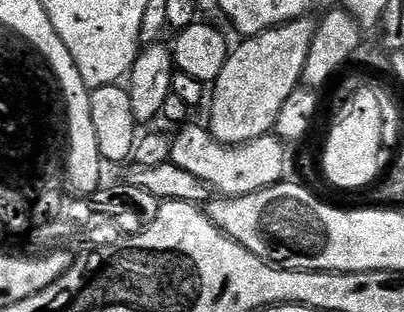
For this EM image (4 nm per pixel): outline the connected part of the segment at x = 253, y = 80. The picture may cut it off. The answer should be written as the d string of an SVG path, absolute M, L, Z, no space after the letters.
M307 16L296 18L294 22L289 22L285 26L275 26L263 34L244 37L243 43L228 53L225 68L213 83L215 95L211 98L209 129L215 138L229 146L240 146L258 138L268 137L274 131L277 116L284 114L283 109L289 96L293 96L293 92L300 89L307 73L307 61L317 29L316 23L314 21L311 23L309 19Z

